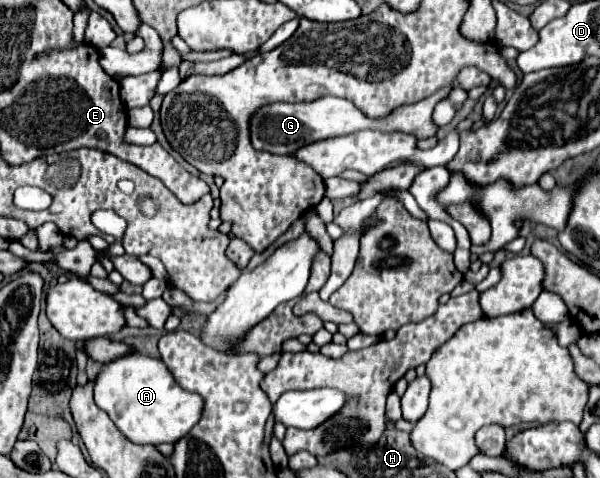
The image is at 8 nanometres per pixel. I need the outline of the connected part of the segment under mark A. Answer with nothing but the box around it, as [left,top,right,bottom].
[94,353,204,445]

